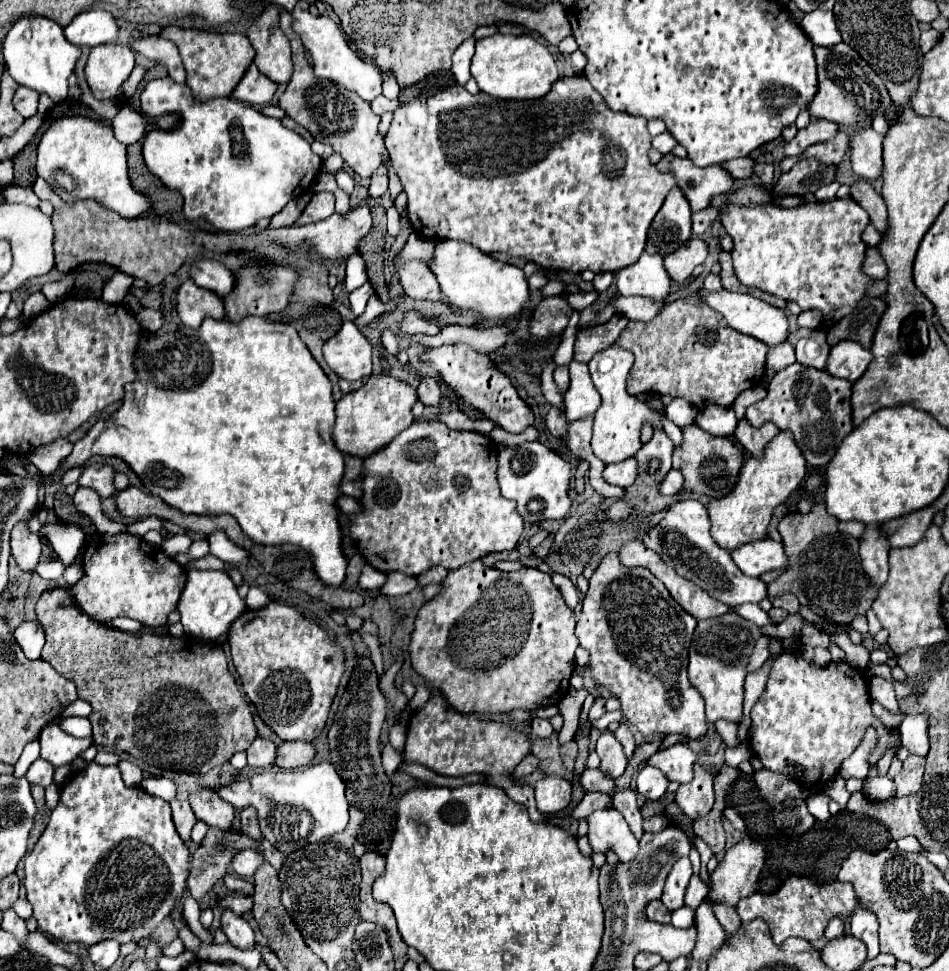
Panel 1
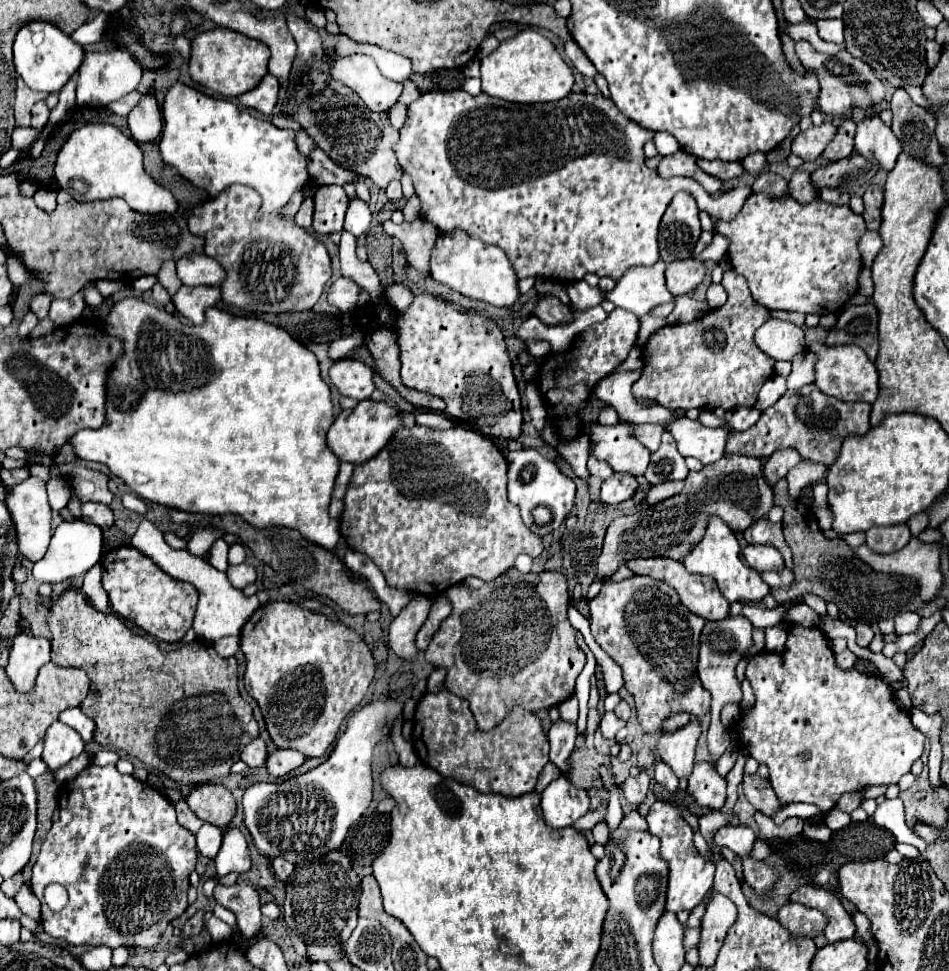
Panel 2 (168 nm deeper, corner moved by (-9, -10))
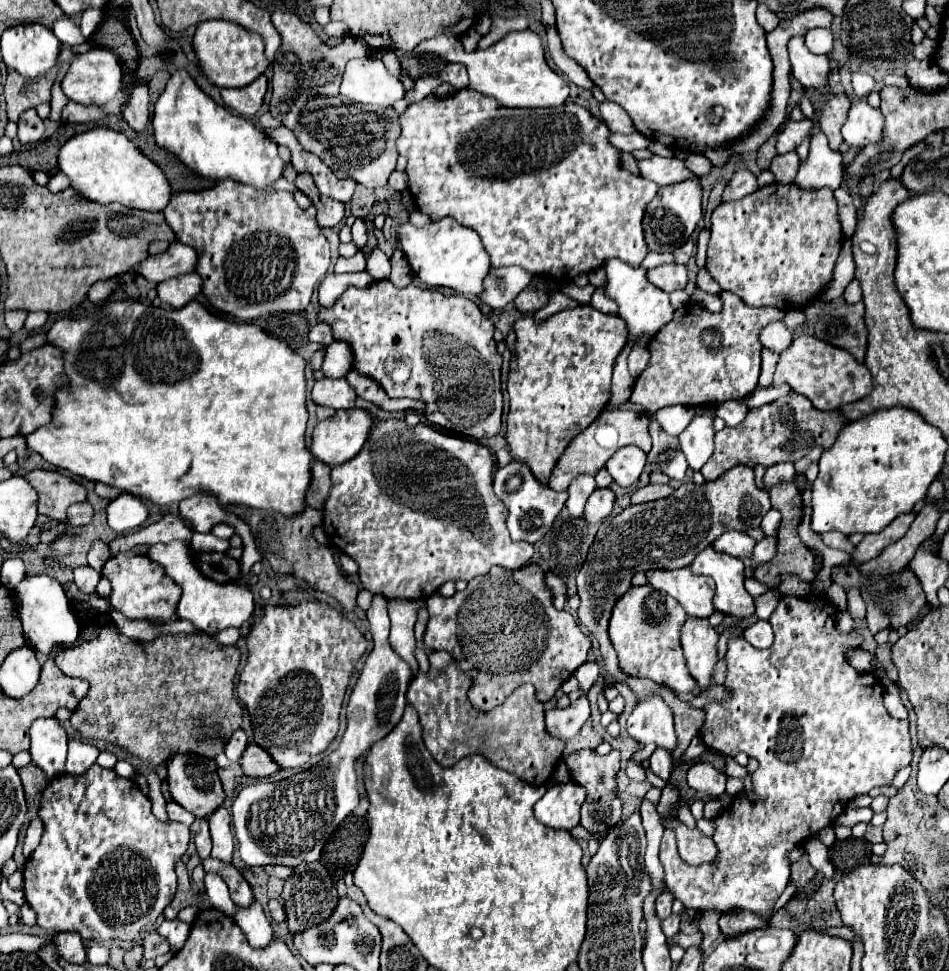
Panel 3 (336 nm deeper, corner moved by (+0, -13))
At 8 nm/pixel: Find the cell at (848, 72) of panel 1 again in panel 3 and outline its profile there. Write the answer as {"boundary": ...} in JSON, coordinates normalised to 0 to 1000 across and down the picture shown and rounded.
{"boundary":[[[835,38],[830,53],[835,77],[847,88],[847,92],[868,96],[872,92],[872,59],[854,55],[854,50],[847,46],[847,38]]]}

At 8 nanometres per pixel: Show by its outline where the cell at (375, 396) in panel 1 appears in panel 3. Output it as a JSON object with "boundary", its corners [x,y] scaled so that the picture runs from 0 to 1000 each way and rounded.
{"boundary":[[[386,421],[354,423],[333,438],[327,464],[333,473],[350,481],[369,475],[384,460],[392,438],[394,429]]]}

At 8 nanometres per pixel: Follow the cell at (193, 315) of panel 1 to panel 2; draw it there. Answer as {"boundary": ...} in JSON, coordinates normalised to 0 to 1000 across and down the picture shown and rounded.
{"boundary":[[[191,295],[180,309],[197,330],[212,334],[216,327],[216,317],[222,317],[233,309],[233,299],[231,295]]]}

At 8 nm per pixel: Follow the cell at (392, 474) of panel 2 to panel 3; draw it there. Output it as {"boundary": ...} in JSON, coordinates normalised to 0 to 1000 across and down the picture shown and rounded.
{"boundary":[[[426,432],[398,434],[392,440],[390,450],[388,450],[386,458],[381,460],[381,464],[371,475],[350,481],[350,504],[348,504],[348,510],[346,510],[344,520],[341,520],[339,543],[341,543],[348,559],[352,559],[356,565],[360,565],[367,574],[371,574],[377,580],[377,584],[379,584],[377,594],[379,594],[379,600],[384,602],[384,607],[392,609],[394,613],[405,613],[407,617],[438,617],[438,619],[451,617],[470,598],[481,598],[481,596],[497,598],[504,592],[514,592],[514,588],[521,582],[527,582],[527,584],[533,584],[533,586],[548,586],[561,574],[561,561],[554,559],[554,557],[540,557],[537,551],[535,551],[533,537],[531,537],[531,532],[533,532],[531,520],[518,504],[521,479],[523,477],[521,477],[518,464],[514,460],[497,454],[497,452],[468,448],[468,446],[462,446],[459,442],[455,442],[453,438],[447,438],[447,436],[432,440]]]}

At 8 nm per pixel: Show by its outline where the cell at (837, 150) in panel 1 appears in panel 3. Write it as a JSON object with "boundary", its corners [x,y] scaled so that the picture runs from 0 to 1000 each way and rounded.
{"boundary":[[[877,98],[872,102],[872,106],[866,112],[864,118],[864,133],[866,137],[872,141],[875,153],[885,153],[887,149],[887,139],[885,133],[894,120],[894,112],[896,112],[896,102],[891,98]]]}

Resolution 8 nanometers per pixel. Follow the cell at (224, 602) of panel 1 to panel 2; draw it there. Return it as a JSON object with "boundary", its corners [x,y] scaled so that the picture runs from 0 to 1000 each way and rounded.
{"boundary":[[[149,536],[146,544],[142,548],[142,552],[138,554],[140,564],[149,566],[153,573],[157,573],[165,583],[170,583],[176,591],[180,591],[187,597],[197,597],[201,599],[208,610],[210,610],[210,622],[208,622],[208,630],[205,630],[205,641],[203,641],[203,649],[208,651],[208,657],[212,661],[224,663],[237,655],[252,655],[258,641],[267,634],[267,630],[273,626],[273,618],[271,614],[258,614],[256,608],[248,606],[237,589],[231,589],[229,585],[224,585],[220,579],[216,579],[210,573],[199,571],[197,566],[184,566],[180,564],[174,556],[172,556],[172,548],[161,542],[157,536]]]}

